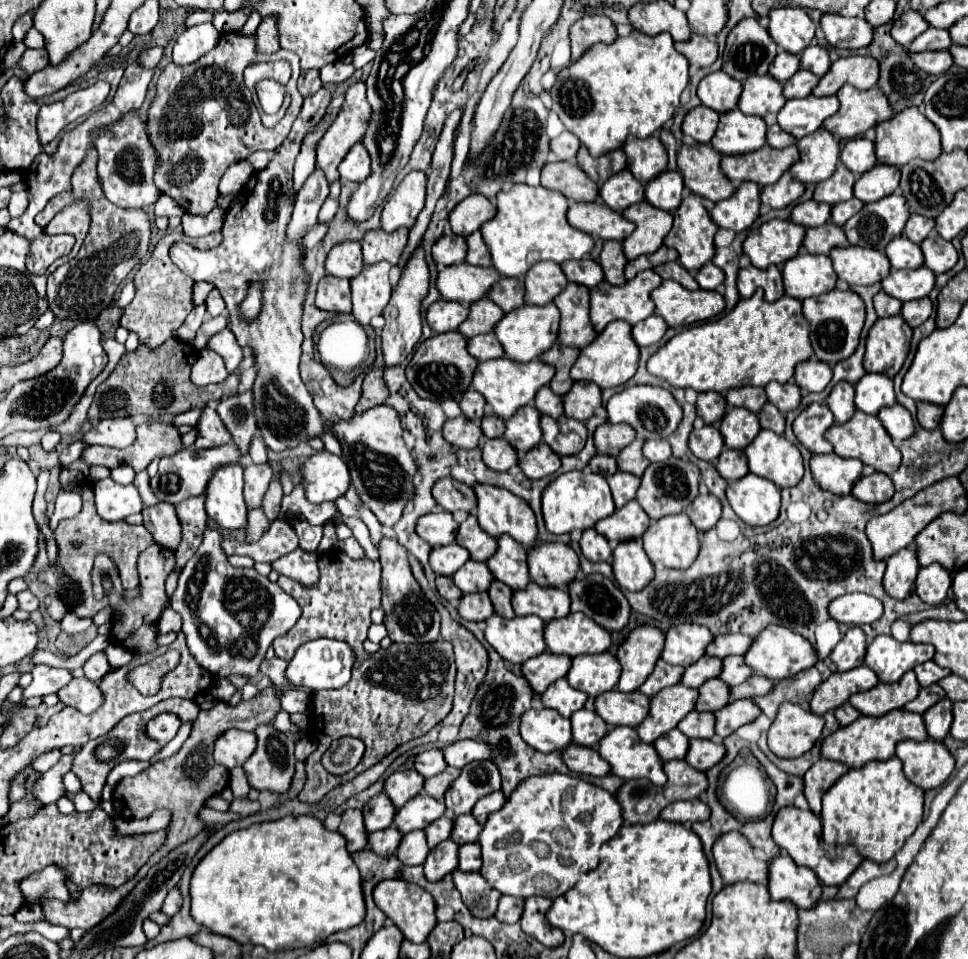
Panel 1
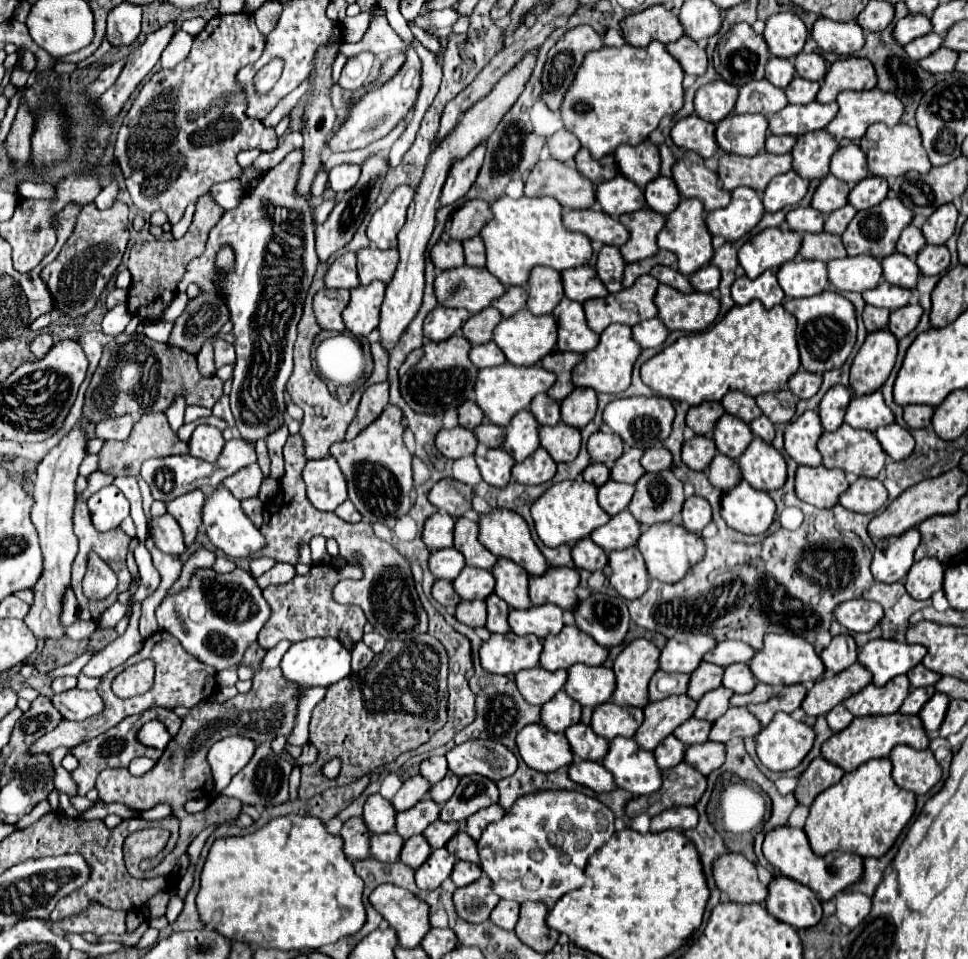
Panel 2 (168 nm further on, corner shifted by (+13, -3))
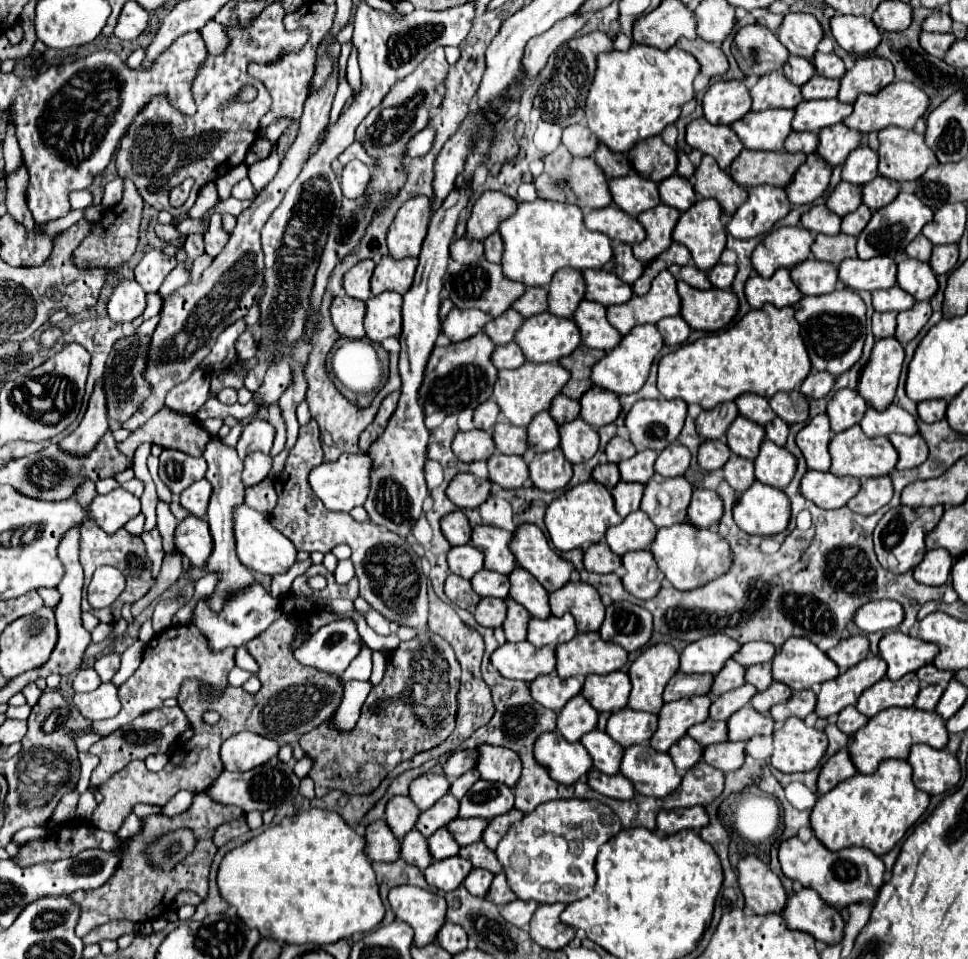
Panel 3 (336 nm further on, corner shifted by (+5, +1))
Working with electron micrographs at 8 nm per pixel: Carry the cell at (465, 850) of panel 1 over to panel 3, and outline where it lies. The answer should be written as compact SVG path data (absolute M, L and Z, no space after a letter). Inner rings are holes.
M473 869L471 875L465 879L465 887L471 895L477 895L477 897L487 897L487 891L491 887L491 881L493 881L493 875L489 871L479 871L479 869Z

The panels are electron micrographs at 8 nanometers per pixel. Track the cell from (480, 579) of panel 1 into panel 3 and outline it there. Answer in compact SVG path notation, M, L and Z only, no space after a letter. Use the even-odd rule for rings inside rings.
M487 569L475 573L475 577L471 579L471 585L475 593L481 597L505 599L509 593L509 577L495 571L487 571Z

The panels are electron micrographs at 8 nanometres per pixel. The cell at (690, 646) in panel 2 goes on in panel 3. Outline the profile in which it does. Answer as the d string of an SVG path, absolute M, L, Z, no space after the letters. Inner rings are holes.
M727 635L703 637L689 643L681 653L683 673L711 673L717 675L725 663L739 651L739 643Z

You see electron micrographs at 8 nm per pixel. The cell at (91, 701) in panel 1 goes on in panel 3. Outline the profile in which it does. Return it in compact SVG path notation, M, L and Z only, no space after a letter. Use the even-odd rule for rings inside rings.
M103 683L91 693L75 693L75 707L85 719L99 721L111 719L121 711L121 701L117 697L117 687L113 683Z

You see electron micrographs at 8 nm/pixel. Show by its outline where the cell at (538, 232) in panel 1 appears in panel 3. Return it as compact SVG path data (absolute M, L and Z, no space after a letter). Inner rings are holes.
M537 199L533 203L519 203L515 215L499 225L499 233L505 243L503 273L511 281L519 281L527 287L547 287L551 277L563 269L601 269L611 257L611 239L603 233L593 233L583 223L579 207L569 203L553 203Z

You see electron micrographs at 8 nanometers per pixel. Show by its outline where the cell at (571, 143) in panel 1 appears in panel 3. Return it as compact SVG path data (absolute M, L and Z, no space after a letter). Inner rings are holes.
M569 125L563 131L563 145L579 157L591 157L599 145L597 135L585 125Z

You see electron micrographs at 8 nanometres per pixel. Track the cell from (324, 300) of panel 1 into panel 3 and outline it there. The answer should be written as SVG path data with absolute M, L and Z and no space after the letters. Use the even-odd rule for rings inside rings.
M337 297L331 305L331 317L339 335L347 339L363 339L365 337L365 327L363 327L365 309L367 309L365 303L359 299Z

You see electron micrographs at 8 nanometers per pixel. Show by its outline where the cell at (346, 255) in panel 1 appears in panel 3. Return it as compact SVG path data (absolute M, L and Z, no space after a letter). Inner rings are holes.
M365 259L365 261L357 263L353 269L349 269L347 275L345 275L345 279L343 279L345 293L349 297L353 297L353 299L367 301L371 297L369 281L371 281L373 269L375 269L375 261L371 261L371 259Z

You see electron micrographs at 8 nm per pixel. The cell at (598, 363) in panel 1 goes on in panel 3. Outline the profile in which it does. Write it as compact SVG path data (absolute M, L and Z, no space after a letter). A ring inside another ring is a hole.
M639 325L639 327L631 329L631 333L623 337L619 347L611 349L599 363L595 363L593 373L591 373L593 385L599 385L607 391L615 391L619 395L639 391L643 387L643 383L647 381L651 365L653 365L657 353L661 351L661 347L663 347L663 337L655 325Z

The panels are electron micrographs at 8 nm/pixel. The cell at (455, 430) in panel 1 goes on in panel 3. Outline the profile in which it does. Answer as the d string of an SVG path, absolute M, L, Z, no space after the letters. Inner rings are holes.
M479 429L459 431L459 435L453 441L453 453L463 463L487 461L495 453L495 443L489 433L483 433Z

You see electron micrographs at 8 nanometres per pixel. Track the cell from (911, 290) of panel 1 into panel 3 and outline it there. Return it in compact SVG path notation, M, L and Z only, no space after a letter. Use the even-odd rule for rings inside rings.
M891 287L891 289L883 289L883 291L873 291L873 309L875 311L907 311L915 305L915 299L911 299L911 295L907 295L907 291L903 291L901 287Z

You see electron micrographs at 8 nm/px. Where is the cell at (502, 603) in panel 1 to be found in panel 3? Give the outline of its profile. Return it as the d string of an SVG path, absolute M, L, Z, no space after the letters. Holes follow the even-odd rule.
M505 599L507 601L507 619L503 623L507 641L511 643L519 643L527 639L527 623L531 619L531 615L523 609L523 605L513 603L513 599Z

